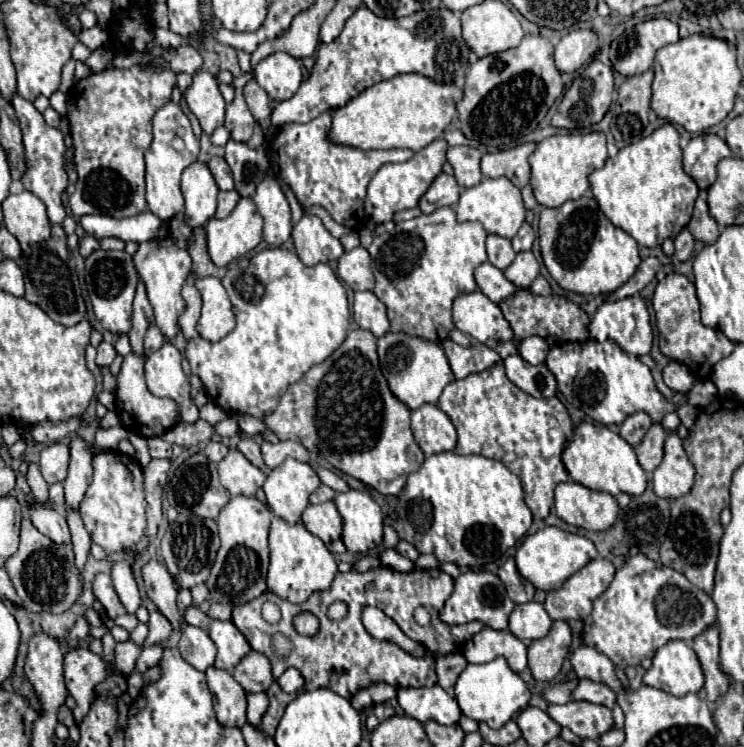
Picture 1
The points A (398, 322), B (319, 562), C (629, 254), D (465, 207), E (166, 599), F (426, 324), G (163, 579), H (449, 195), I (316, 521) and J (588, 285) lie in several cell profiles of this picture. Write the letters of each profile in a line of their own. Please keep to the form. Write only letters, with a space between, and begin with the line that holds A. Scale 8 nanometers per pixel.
A F
B
C J
D
E G
H
I

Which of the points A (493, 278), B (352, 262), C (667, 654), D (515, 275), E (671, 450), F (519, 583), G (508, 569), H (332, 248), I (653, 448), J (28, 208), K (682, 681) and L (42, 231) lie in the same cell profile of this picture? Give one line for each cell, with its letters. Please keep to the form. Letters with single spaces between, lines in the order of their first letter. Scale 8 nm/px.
A
B
C K
D
E
F G
H
I
J L

